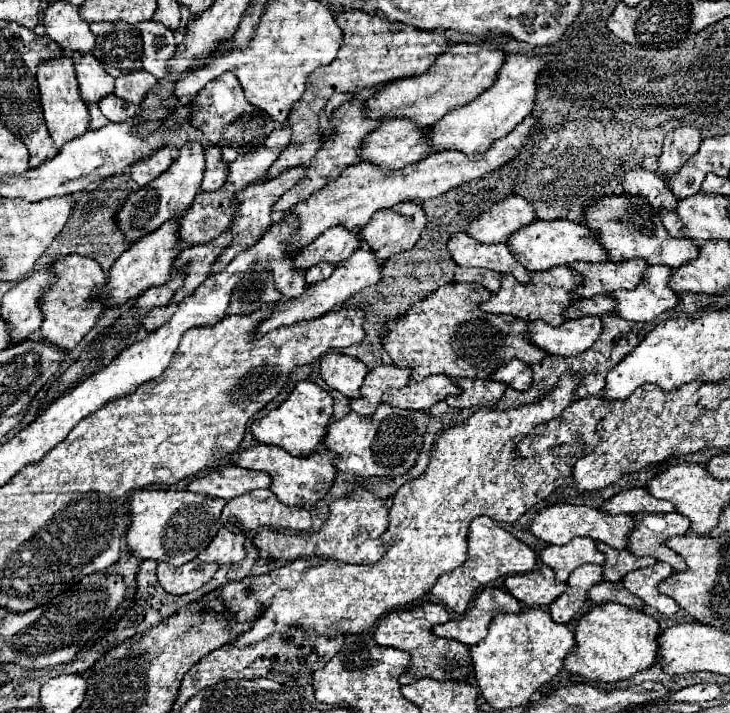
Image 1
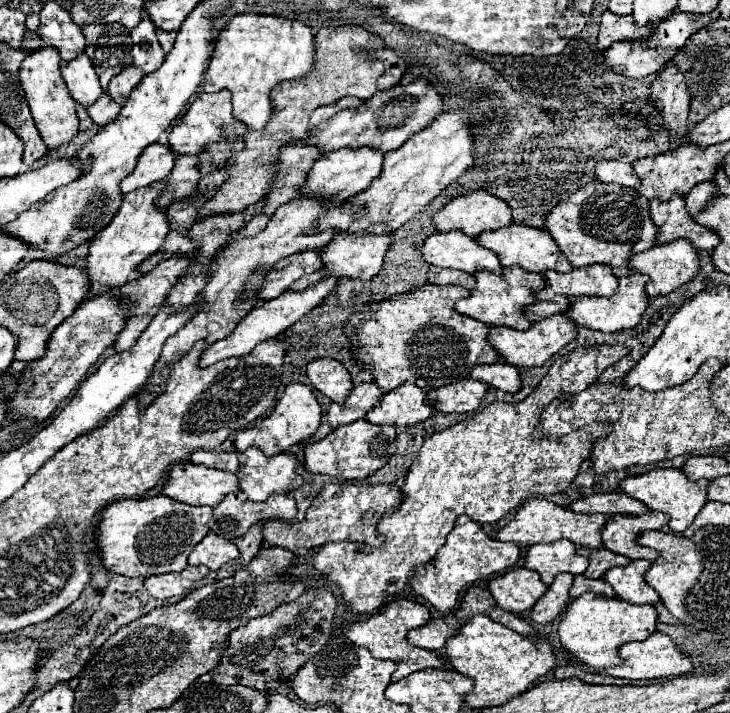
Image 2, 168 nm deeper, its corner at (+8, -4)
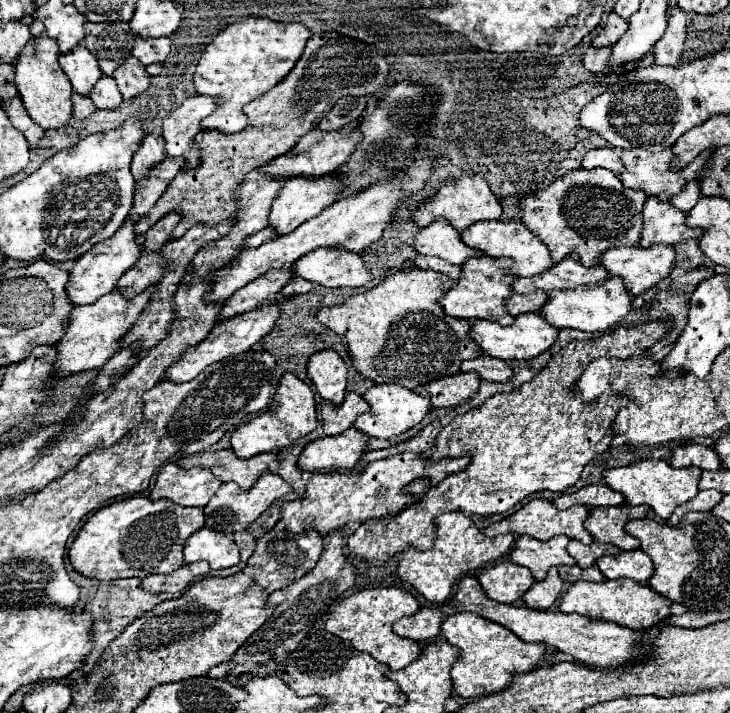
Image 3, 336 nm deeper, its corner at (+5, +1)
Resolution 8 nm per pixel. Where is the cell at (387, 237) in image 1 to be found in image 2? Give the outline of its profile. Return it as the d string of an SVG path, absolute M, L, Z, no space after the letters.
M337 234L321 252L323 268L333 278L359 278L371 280L381 270L385 252L393 234L387 236L355 236Z

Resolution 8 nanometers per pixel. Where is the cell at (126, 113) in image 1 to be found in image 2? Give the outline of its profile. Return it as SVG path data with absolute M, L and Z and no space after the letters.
M103 94L97 102L93 102L93 104L87 108L87 112L89 112L89 116L93 118L95 124L105 126L105 124L113 122L113 120L119 116L121 108L123 108L123 106L117 104L109 94Z

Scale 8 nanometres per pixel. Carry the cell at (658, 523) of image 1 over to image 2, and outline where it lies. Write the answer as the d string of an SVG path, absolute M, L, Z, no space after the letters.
M649 510L647 514L641 514L641 516L615 514L607 518L601 532L601 540L603 540L603 546L615 554L623 554L631 560L643 558L653 562L657 558L657 552L651 548L639 546L637 536L645 530L661 530L663 526L667 526L667 522L669 522L669 514L657 512L657 510Z

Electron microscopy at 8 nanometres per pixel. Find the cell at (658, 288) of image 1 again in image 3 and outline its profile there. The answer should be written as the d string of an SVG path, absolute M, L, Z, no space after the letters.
M610 277L606 283L586 289L566 289L566 291L552 291L548 293L548 301L542 307L542 315L550 321L556 323L560 329L570 327L570 329L580 329L580 331L606 331L614 327L618 321L622 321L628 313L632 311L632 297L628 289L624 287L622 277Z

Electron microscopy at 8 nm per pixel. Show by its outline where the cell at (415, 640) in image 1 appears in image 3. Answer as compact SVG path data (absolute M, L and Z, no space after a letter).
M400 587L360 591L336 605L336 609L330 613L326 621L326 631L338 635L340 639L348 639L356 649L370 653L380 663L386 663L392 671L398 671L408 667L412 661L416 661L422 649L416 641L398 637L392 631L392 623L394 619L400 619L404 615L416 615L416 611L420 611L416 597Z

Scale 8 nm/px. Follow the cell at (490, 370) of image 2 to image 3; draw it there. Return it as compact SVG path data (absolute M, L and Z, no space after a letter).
M488 355L464 361L462 371L474 371L480 375L480 379L488 379L488 381L496 381L496 383L508 383L508 379L512 379L510 365L502 359L494 359Z

